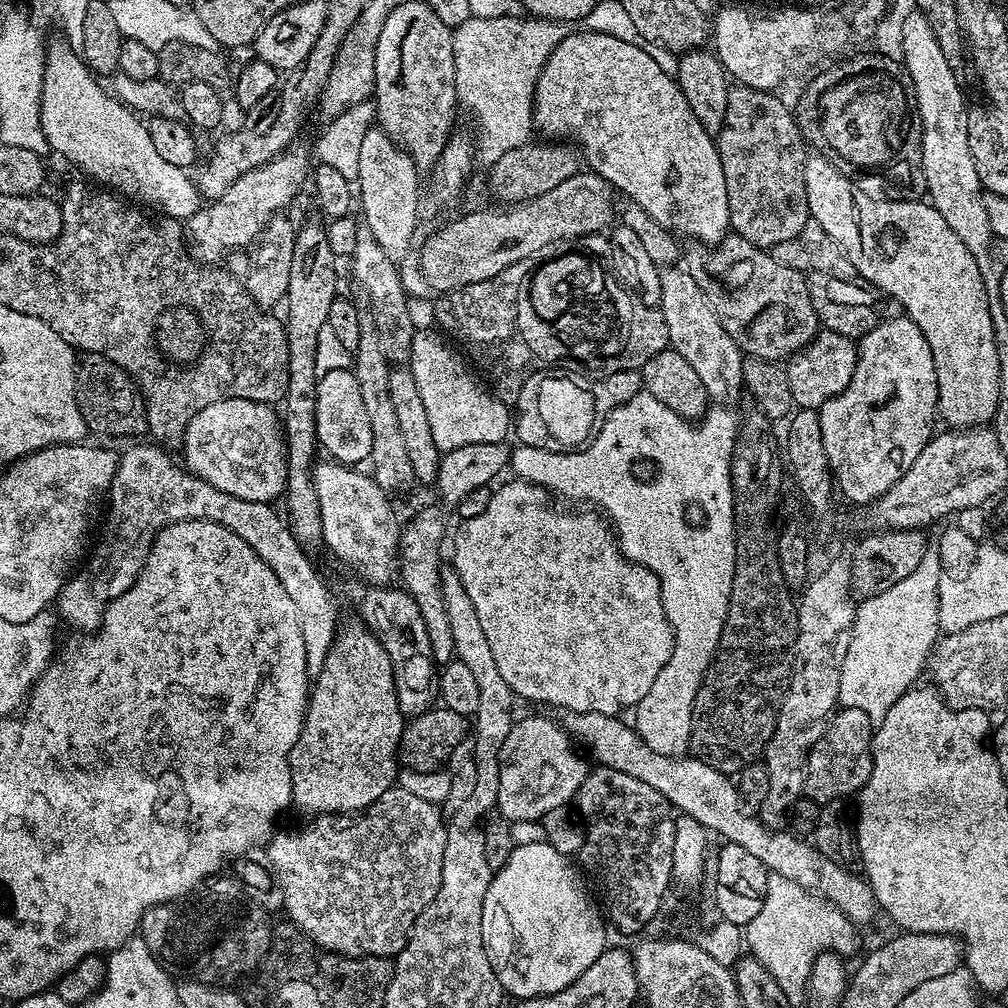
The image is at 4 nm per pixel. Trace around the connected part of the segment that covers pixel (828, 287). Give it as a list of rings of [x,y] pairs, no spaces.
[[[813,272],[807,277],[807,281],[810,302],[814,302],[817,321],[829,332],[859,338],[874,330],[874,326],[878,326],[883,320],[891,320],[892,317],[904,312],[902,302],[893,300],[892,297],[883,295],[860,282],[844,280],[828,272]]]

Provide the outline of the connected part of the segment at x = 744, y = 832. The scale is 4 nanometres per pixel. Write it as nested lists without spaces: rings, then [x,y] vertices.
[[[564,710],[559,713],[558,723],[577,745],[588,747],[587,755],[593,761],[596,759],[599,767],[622,770],[622,774],[630,774],[630,778],[638,778],[646,782],[646,786],[654,786],[654,790],[671,802],[673,809],[702,822],[709,833],[720,832],[721,841],[745,847],[773,875],[790,878],[808,891],[817,891],[855,925],[862,926],[872,921],[876,912],[878,914],[879,904],[865,877],[830,862],[813,843],[804,842],[788,830],[768,828],[757,815],[747,810],[733,779],[701,760],[663,756],[650,750],[635,727],[631,723],[623,724],[620,719],[619,715]]]

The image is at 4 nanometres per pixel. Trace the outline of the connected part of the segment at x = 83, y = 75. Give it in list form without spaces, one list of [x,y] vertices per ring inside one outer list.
[[[61,42],[47,49],[42,82],[42,130],[48,139],[49,149],[53,153],[56,151],[58,155],[65,156],[70,163],[77,164],[86,175],[93,176],[88,178],[99,182],[105,189],[133,201],[141,200],[136,201],[141,205],[153,204],[154,207],[161,208],[168,215],[165,217],[173,221],[191,220],[192,215],[202,207],[202,197],[196,189],[193,177],[185,169],[166,162],[158,154],[154,142],[150,142],[147,123],[131,108],[120,103],[105,85],[104,89],[99,83],[103,84],[84,63],[75,47]]]

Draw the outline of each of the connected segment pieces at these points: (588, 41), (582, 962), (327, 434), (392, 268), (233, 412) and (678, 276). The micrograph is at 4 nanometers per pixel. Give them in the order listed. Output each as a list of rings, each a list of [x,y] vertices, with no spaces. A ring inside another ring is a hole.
[[[587,30],[573,31],[562,41],[550,54],[542,74],[538,78],[536,87],[536,101],[532,107],[532,123],[537,133],[541,132],[541,137],[551,138],[556,142],[571,142],[579,147],[582,153],[582,160],[591,171],[596,172],[602,179],[608,180],[617,193],[625,192],[631,203],[638,205],[646,214],[654,218],[662,226],[669,228],[677,237],[693,236],[694,239],[700,240],[701,245],[711,246],[717,244],[719,240],[724,239],[729,231],[728,223],[728,199],[726,198],[726,174],[722,174],[722,162],[716,149],[716,142],[713,133],[707,132],[698,122],[698,117],[694,110],[690,110],[690,102],[686,102],[686,94],[682,94],[680,85],[676,83],[673,76],[666,74],[646,50],[634,46],[630,42],[622,42],[622,38],[614,38],[610,34],[601,32],[589,32]]]
[[[547,841],[516,846],[510,861],[493,875],[483,902],[482,936],[492,968],[505,993],[516,996],[518,1000],[557,993],[574,983],[605,951],[608,928],[587,887],[589,885],[581,869]]]
[[[330,370],[316,382],[316,438],[331,459],[345,466],[360,466],[369,459],[373,448],[373,431],[366,405],[359,391],[355,371]]]
[[[360,230],[350,255],[350,262],[352,262],[352,272],[356,275],[361,290],[368,295],[368,304],[372,307],[370,316],[376,321],[376,331],[383,339],[384,353],[388,355],[393,365],[407,365],[412,359],[412,343],[418,329],[411,324],[408,309],[410,296],[404,293],[404,284],[400,281],[399,270],[396,269],[399,268],[397,261],[388,257],[386,250],[378,246],[378,242],[367,230]]]
[[[230,398],[229,400],[222,400],[214,402],[213,405],[206,406],[200,413],[195,414],[194,418],[189,421],[188,428],[185,431],[184,439],[182,441],[182,449],[184,448],[184,460],[182,464],[187,471],[192,475],[206,481],[210,486],[214,486],[218,490],[222,490],[226,494],[234,494],[234,498],[246,498],[246,502],[262,502],[263,504],[272,504],[275,501],[275,496],[283,497],[286,492],[286,485],[288,483],[288,454],[286,451],[286,441],[282,431],[281,421],[272,413],[273,409],[267,404],[261,404],[258,401],[246,401],[242,398]]]
[[[668,266],[661,271],[662,298],[658,305],[660,313],[666,318],[668,343],[678,354],[694,366],[695,373],[702,378],[709,397],[716,402],[732,402],[742,396],[744,375],[742,366],[745,357],[740,348],[730,338],[722,326],[714,306],[708,296],[700,289],[699,279],[688,272],[679,272],[679,267]]]

